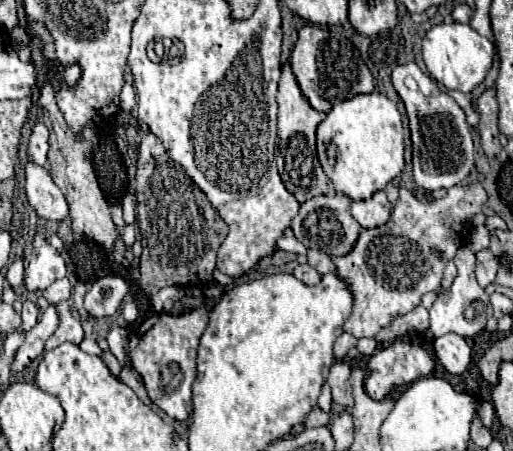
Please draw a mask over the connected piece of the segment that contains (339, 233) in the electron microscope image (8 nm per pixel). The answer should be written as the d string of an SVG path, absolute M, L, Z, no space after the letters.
M326 194L312 198L300 206L300 212L292 220L292 232L308 250L320 250L328 256L346 256L354 248L354 242L362 234L362 226L350 214L352 200L346 194Z

